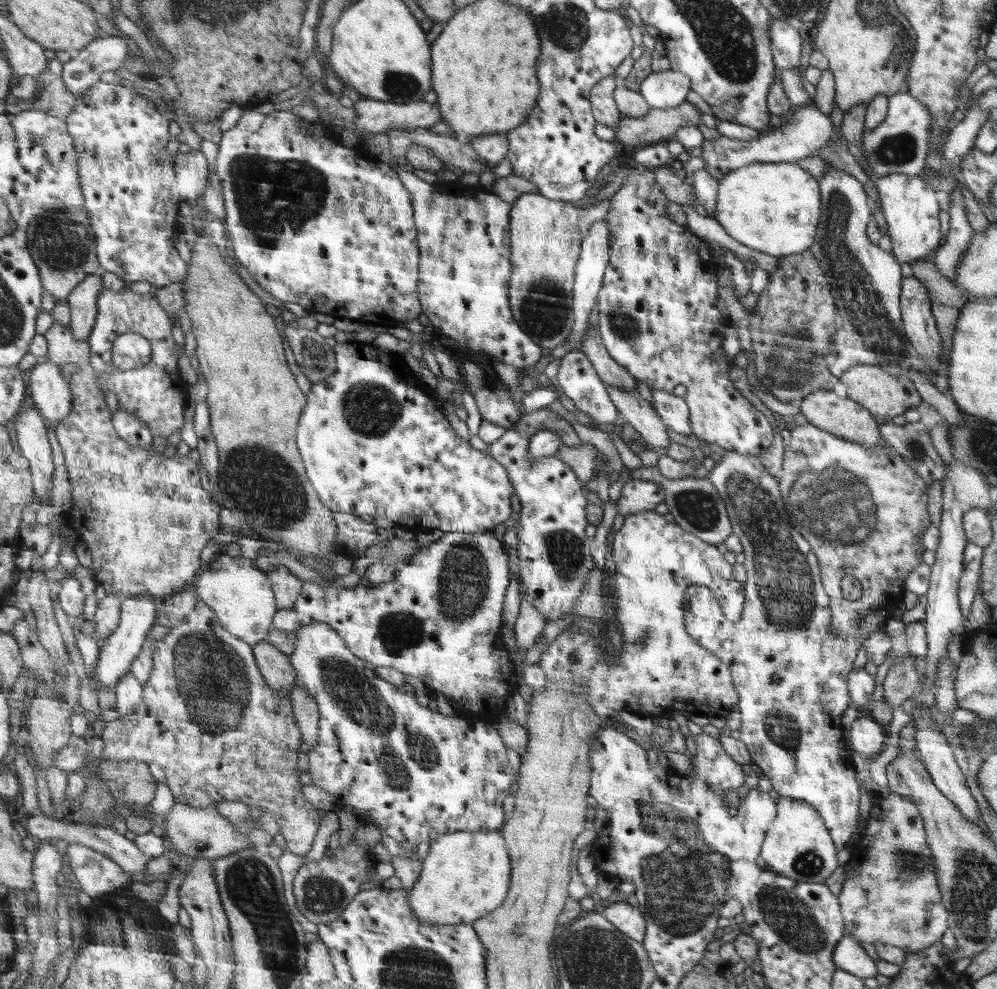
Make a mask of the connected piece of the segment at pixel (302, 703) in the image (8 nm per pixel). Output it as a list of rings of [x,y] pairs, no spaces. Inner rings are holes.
[[[294,686],[291,691],[294,720],[298,722],[298,730],[302,732],[302,742],[315,745],[318,740],[320,712],[318,704],[304,688]]]

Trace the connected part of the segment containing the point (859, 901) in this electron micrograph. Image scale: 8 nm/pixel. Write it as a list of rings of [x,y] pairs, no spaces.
[[[890,794],[872,806],[864,831],[865,856],[846,868],[838,897],[846,928],[857,940],[882,943],[912,953],[938,943],[949,927],[949,911],[940,900],[936,865],[926,843],[924,820],[910,797]]]

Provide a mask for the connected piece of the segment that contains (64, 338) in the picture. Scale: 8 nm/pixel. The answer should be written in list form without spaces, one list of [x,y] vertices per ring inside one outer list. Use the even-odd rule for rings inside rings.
[[[54,323],[45,335],[49,340],[48,359],[54,364],[77,364],[79,369],[91,367],[91,345],[89,341],[76,340],[71,325]]]

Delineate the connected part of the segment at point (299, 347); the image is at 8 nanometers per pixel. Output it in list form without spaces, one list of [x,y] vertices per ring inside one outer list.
[[[286,325],[284,336],[292,347],[296,364],[310,382],[322,382],[335,374],[336,352],[316,330]]]

